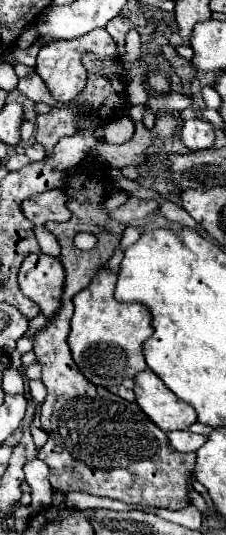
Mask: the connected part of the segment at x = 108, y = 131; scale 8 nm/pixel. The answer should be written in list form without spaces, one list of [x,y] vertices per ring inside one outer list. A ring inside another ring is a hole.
[[[129,116],[117,118],[117,120],[113,120],[113,122],[95,130],[95,136],[103,142],[109,142],[109,144],[123,144],[133,134],[135,134],[135,122]]]

